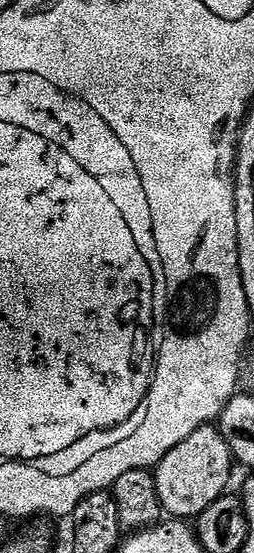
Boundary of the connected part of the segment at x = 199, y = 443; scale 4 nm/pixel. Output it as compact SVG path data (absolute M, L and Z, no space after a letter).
M214 425L197 428L193 436L185 436L169 456L154 467L157 496L162 513L175 520L195 520L217 499L228 493L233 459L231 449L223 434Z

